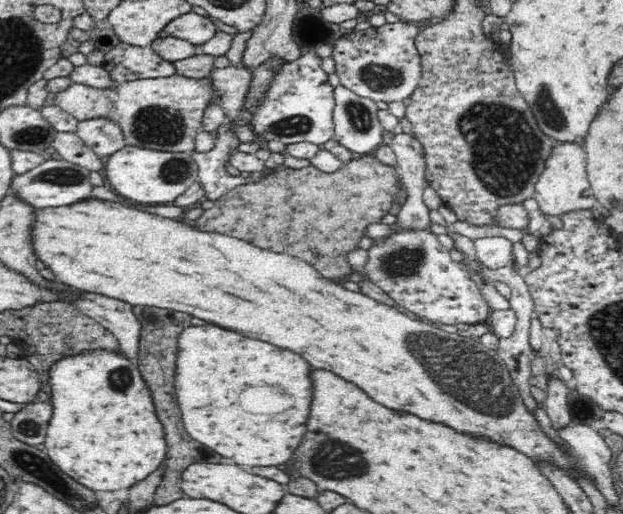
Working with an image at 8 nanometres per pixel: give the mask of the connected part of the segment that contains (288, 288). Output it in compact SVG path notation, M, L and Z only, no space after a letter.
M89 199L89 201L81 201L81 203L75 203L75 205L69 205L69 207L53 207L53 209L37 209L37 223L35 223L35 227L33 227L33 239L35 239L35 255L55 273L55 277L59 279L59 281L63 281L63 283L67 283L67 285L71 285L71 287L75 287L75 289L81 289L81 291L91 291L91 293L101 293L101 295L107 295L107 297L117 297L117 299L123 299L123 301L127 301L127 303L131 303L131 305L155 305L155 307L163 307L163 309L173 309L173 311L181 311L181 313L189 313L189 315L193 315L193 317L199 317L199 319L203 319L203 321L207 321L207 323L211 323L211 325L219 325L219 327L223 327L223 329L231 329L231 331L239 331L239 333L243 333L245 337L255 337L255 339L261 339L261 341L269 341L271 345L277 345L277 347L281 347L281 349L289 349L289 351L293 351L293 353L299 353L299 355L303 355L305 357L305 361L309 361L315 369L327 369L327 371L333 371L335 375L339 375L339 377L343 377L345 381L351 381L351 383L355 383L355 385L359 385L371 399L375 399L375 401L379 401L381 405L387 405L389 409L395 409L395 411L401 411L401 413L413 413L413 415L417 415L417 417L421 417L421 419L427 419L427 421L435 421L435 423L443 423L443 425L447 425L447 427L451 427L451 429L455 429L455 431L459 431L459 433L467 433L467 435L471 435L471 437L487 437L487 440L495 443L501 443L501 446L507 446L509 448L513 448L515 450L519 450L519 452L523 453L524 456L527 456L533 460L533 462L537 463L537 465L542 464L551 464L551 466L557 466L557 468L561 468L561 470L567 472L575 482L578 481L579 478L585 478L590 482L594 483L594 479L584 471L584 467L581 467L574 456L574 453L570 450L567 444L558 444L554 442L543 432L539 422L533 415L533 412L528 410L528 407L524 404L522 400L521 394L509 373L507 367L505 367L505 362L500 358L499 353L497 350L488 349L482 347L479 341L475 341L472 336L464 337L456 333L449 333L441 330L433 324L427 324L423 322L423 320L416 320L415 318L409 318L406 314L400 313L397 309L393 309L391 305L384 305L379 303L379 301L374 301L366 295L361 294L361 292L353 292L343 288L340 284L335 284L333 281L329 281L330 278L325 279L325 277L321 277L309 263L305 263L305 261L299 261L299 259L295 259L295 257L289 257L289 255L281 255L281 253L273 253L273 251L263 251L263 249L259 249L259 247L255 247L255 245L251 245L251 243L245 243L245 241L241 241L241 239L235 239L235 237L227 237L223 234L218 233L201 233L201 231L197 231L197 229L193 229L193 227L189 227L189 225L183 225L183 223L177 223L177 221L173 221L173 219L165 219L165 217L159 217L159 215L151 215L151 213L143 213L143 211L137 211L137 209L131 209L131 207L123 207L123 205L119 205L119 203L113 203L113 201L101 201L101 199Z

